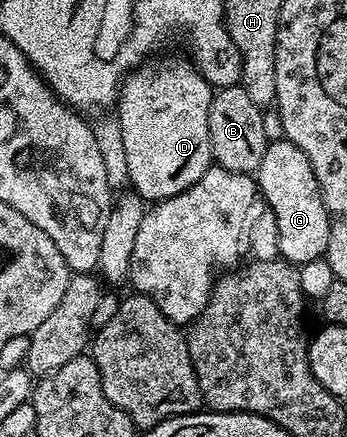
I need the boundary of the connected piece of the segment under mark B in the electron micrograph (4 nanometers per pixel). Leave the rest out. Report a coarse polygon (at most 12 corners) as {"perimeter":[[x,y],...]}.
{"perimeter":[[242,85],[209,105],[216,164],[258,172],[269,142],[264,112]]}

